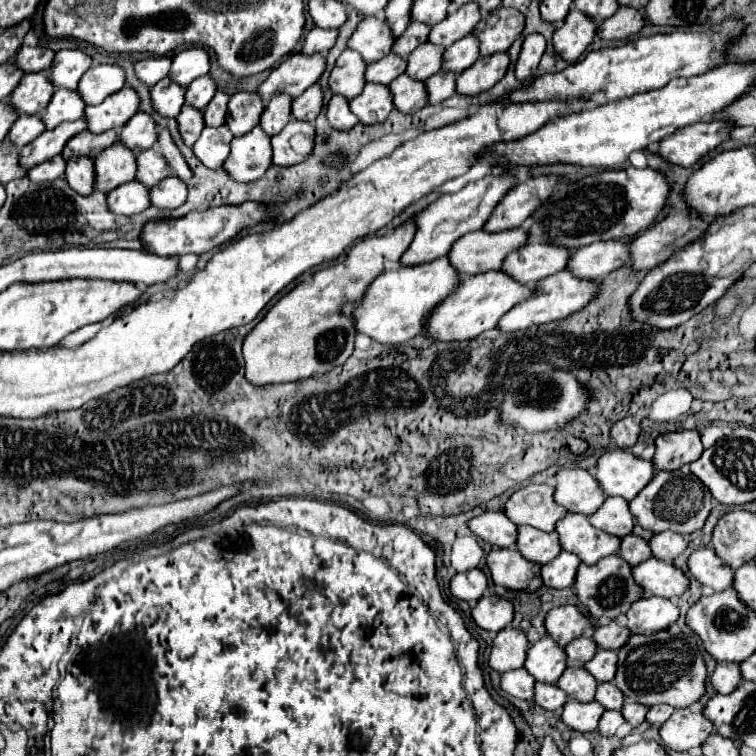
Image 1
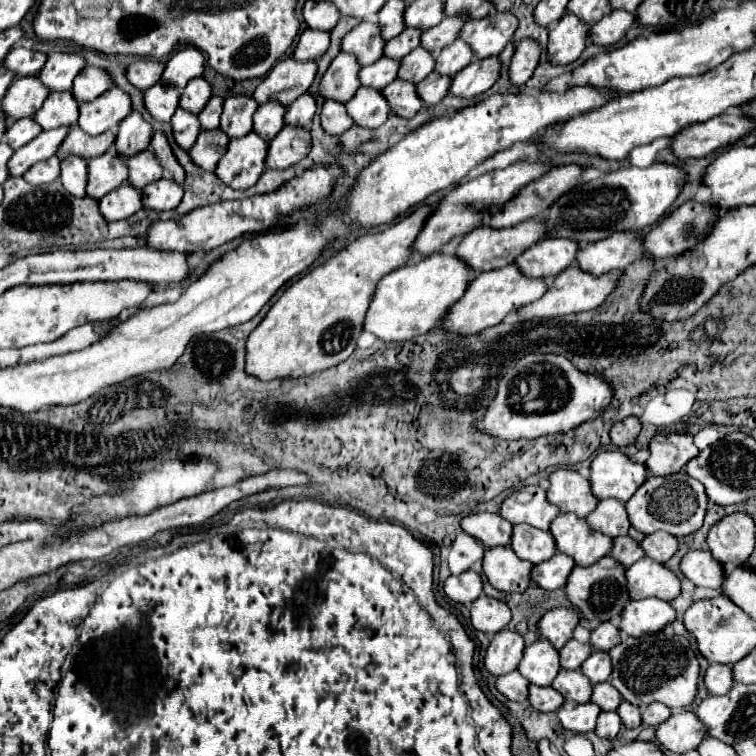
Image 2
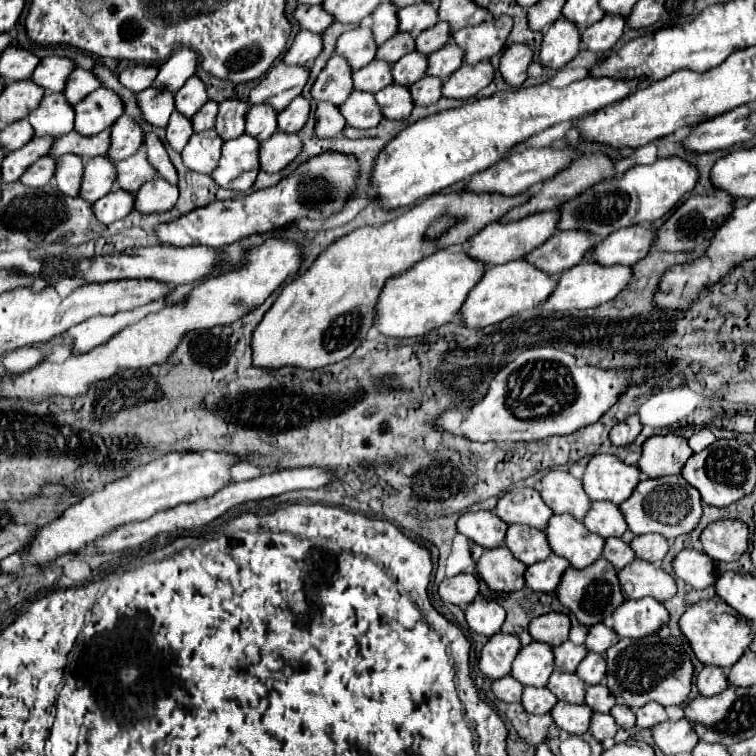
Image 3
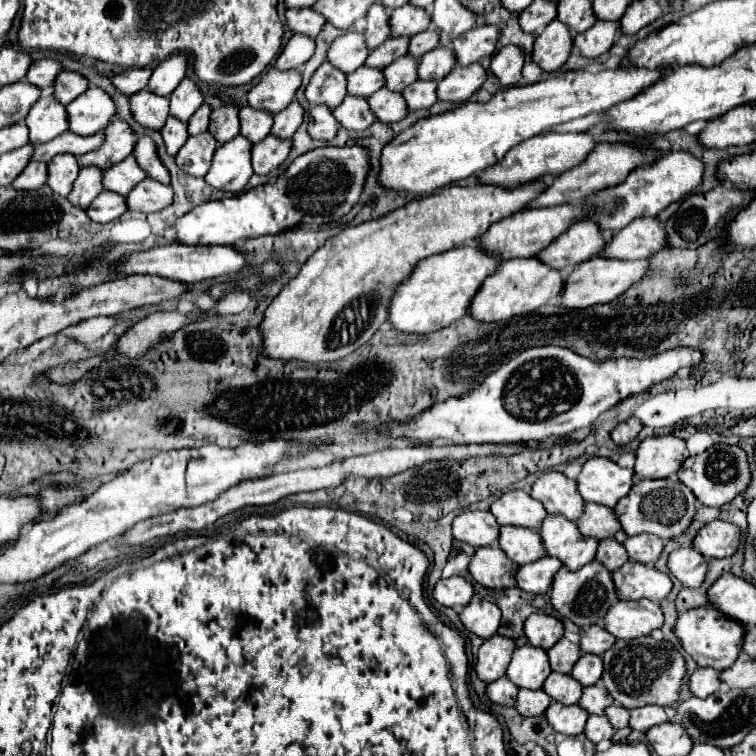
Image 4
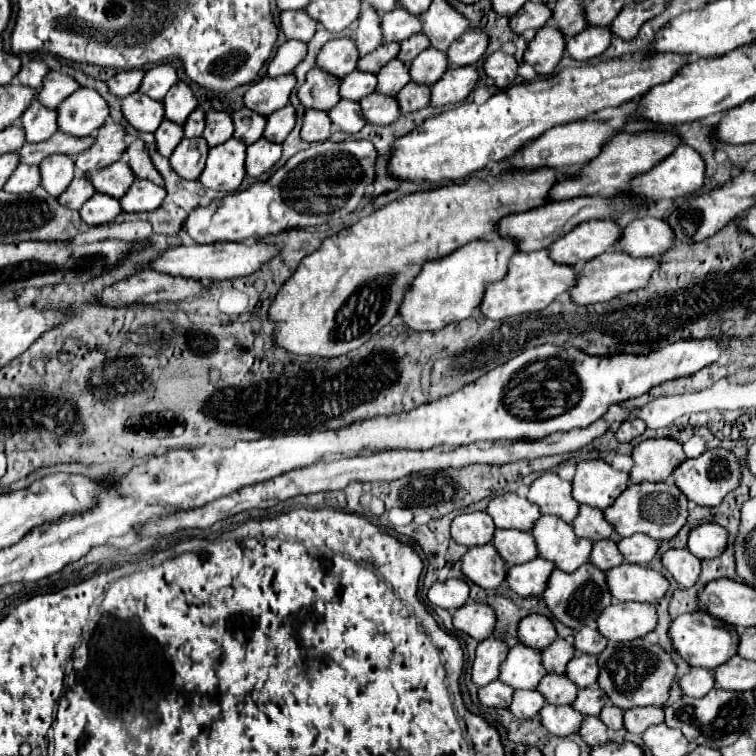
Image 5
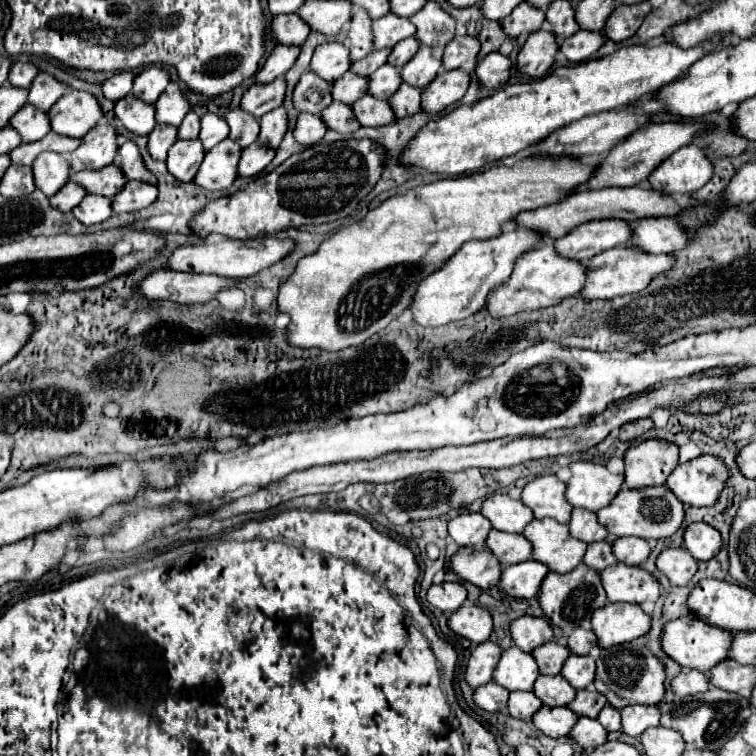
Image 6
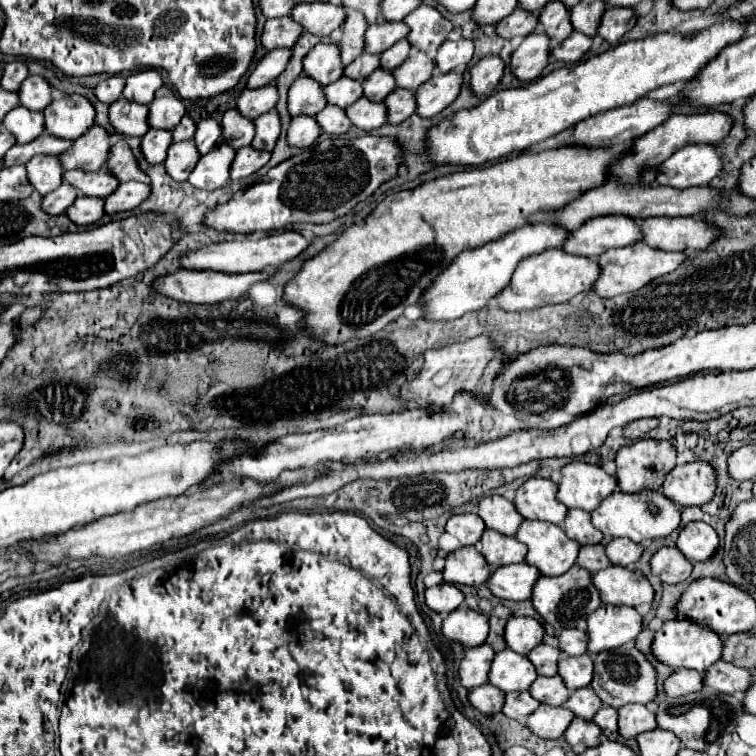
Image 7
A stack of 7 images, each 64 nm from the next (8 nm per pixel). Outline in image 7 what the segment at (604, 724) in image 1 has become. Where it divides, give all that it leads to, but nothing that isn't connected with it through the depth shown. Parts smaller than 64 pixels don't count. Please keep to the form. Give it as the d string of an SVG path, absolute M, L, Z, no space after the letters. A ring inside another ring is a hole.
M574 718L568 726L568 730L564 732L564 740L570 744L570 748L578 754L584 748L592 748L598 744L598 736L600 736L600 728L594 722L588 720L580 720Z

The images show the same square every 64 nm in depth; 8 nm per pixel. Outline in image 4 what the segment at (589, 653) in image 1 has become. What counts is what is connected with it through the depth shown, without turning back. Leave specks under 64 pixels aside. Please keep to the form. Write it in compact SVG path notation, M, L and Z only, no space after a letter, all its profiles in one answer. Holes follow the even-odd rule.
M560 638L552 648L546 650L548 652L548 660L550 660L550 668L554 672L562 672L562 674L570 674L572 664L576 664L576 660L580 658L580 648L578 644L572 644L566 638Z

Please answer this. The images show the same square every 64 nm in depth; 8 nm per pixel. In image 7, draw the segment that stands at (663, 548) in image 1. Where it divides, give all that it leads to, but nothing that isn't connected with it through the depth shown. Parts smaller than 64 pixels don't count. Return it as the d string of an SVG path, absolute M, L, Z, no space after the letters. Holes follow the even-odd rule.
M614 538L614 540L610 540L604 546L604 552L606 552L610 564L630 568L640 558L642 546L640 544L632 544L630 540L624 540L624 538Z

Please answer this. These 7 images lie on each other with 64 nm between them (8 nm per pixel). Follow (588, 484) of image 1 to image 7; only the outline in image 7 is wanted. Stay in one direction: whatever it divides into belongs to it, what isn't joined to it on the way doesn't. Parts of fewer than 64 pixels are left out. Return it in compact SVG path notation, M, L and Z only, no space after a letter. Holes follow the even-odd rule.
M528 478L514 496L516 510L526 520L546 520L560 526L566 516L564 504L556 502L556 482L548 478Z

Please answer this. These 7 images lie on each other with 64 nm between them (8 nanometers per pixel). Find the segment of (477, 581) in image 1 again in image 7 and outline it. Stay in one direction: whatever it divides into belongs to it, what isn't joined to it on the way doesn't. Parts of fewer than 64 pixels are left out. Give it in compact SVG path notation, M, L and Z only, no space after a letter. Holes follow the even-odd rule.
M442 582L434 588L428 588L426 594L424 594L424 600L426 600L426 606L434 612L438 612L440 616L446 616L450 614L452 610L456 610L462 600L464 600L464 594L454 586L454 584L448 584L448 582Z

